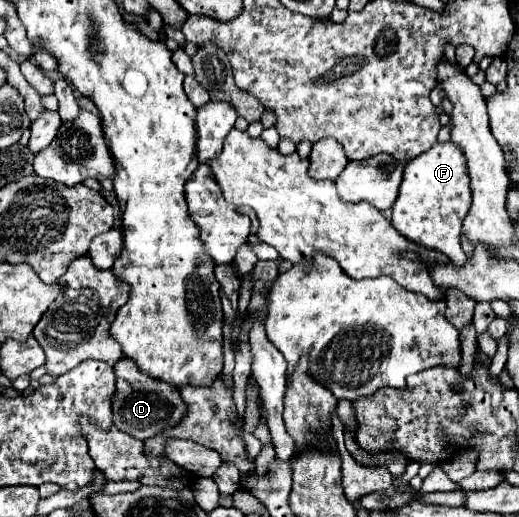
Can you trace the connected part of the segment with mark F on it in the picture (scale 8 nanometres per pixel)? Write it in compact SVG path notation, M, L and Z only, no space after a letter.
M437 143L419 159L411 159L403 171L399 197L391 209L391 225L417 245L445 253L457 267L467 263L461 249L461 225L471 205L469 175L463 151L455 143Z

